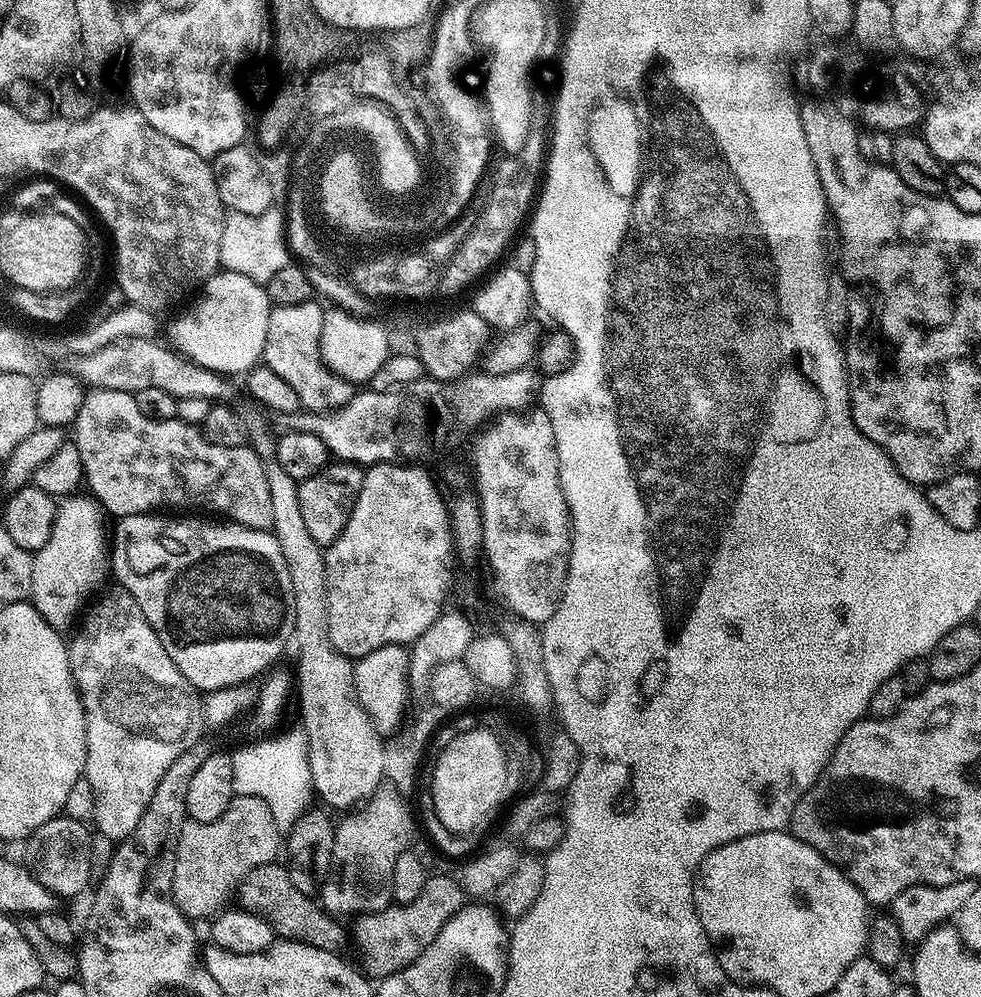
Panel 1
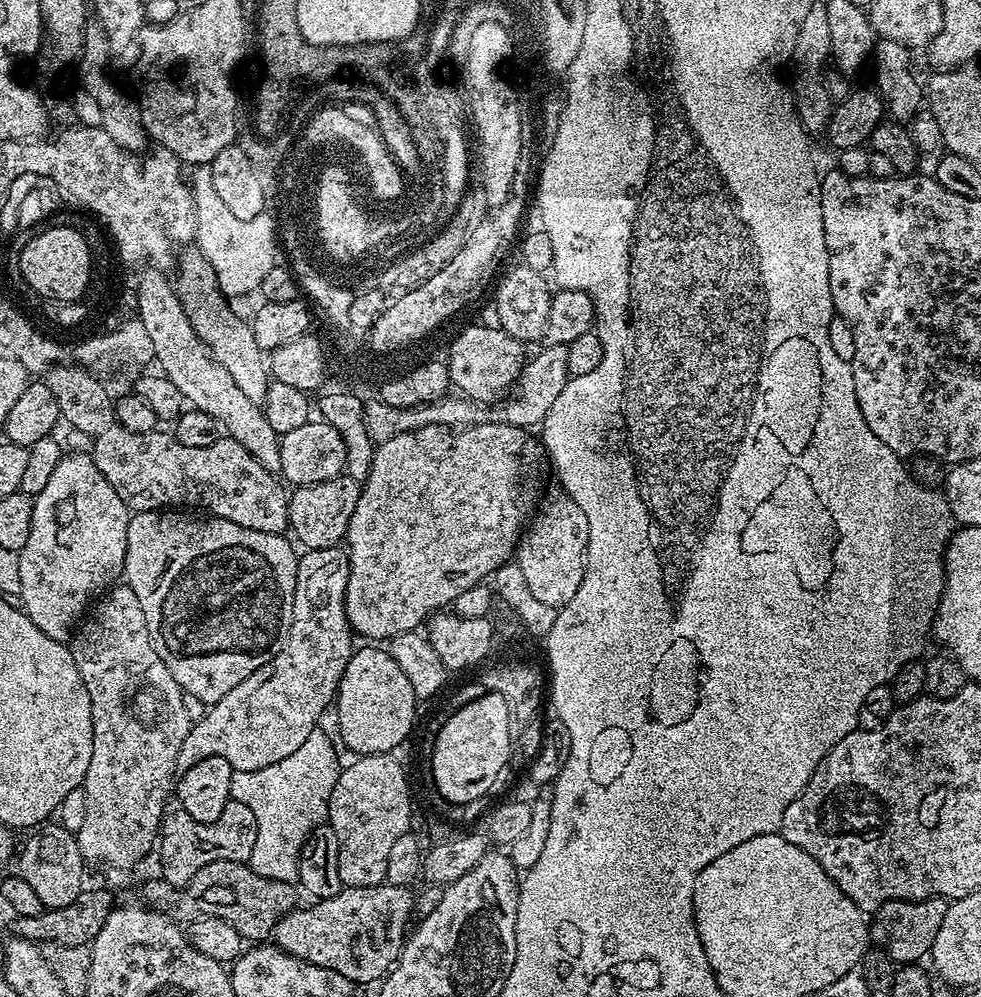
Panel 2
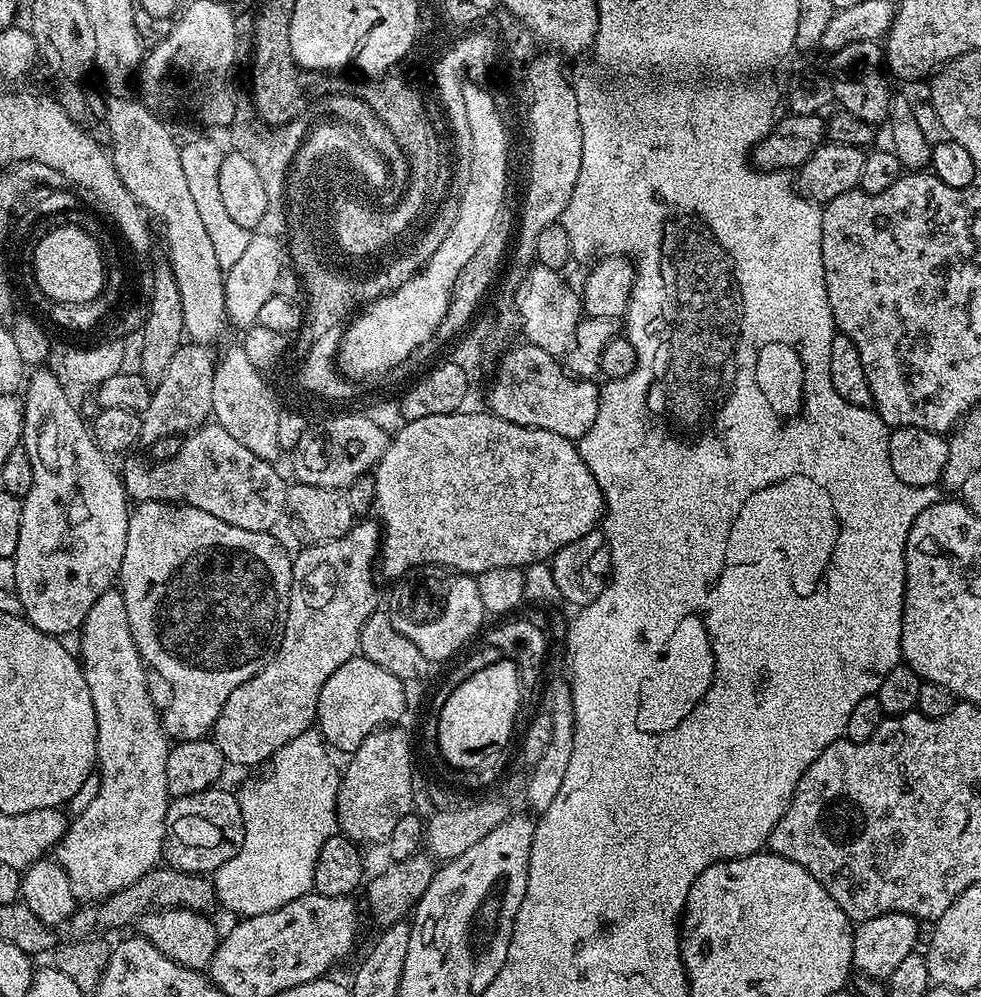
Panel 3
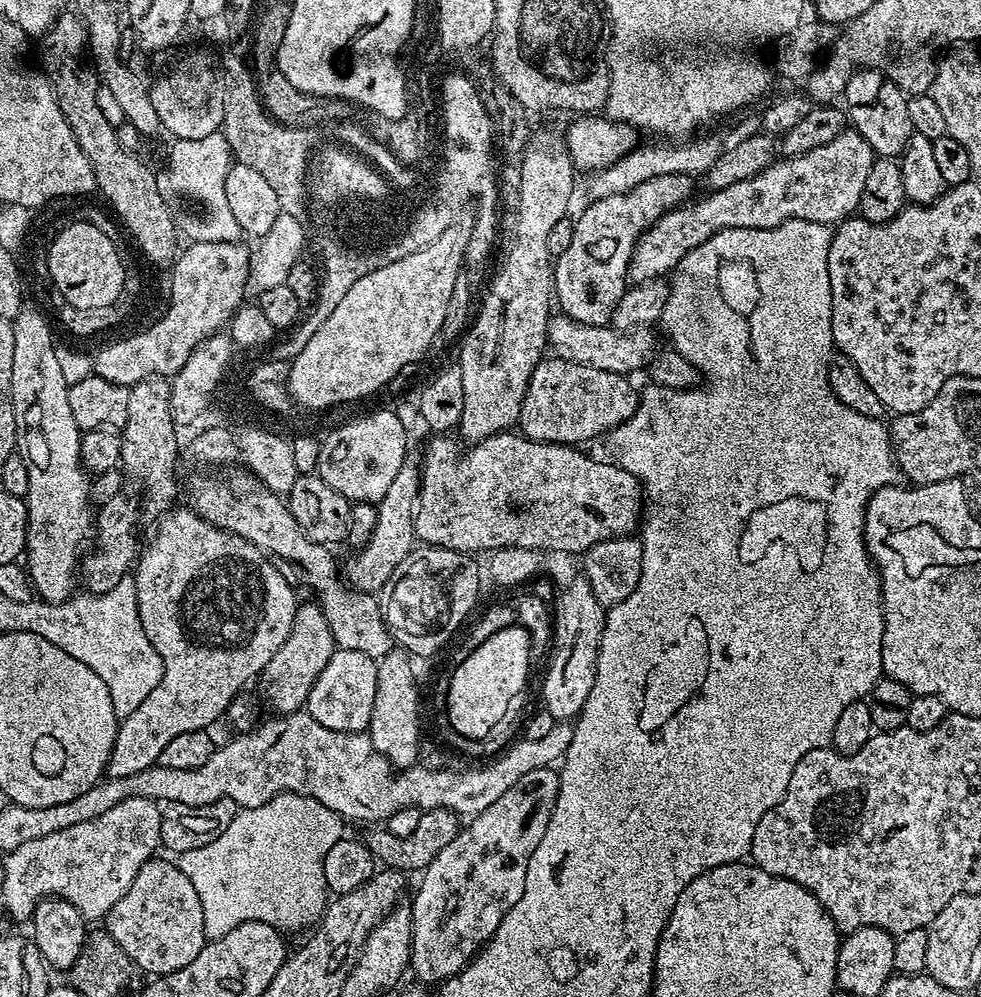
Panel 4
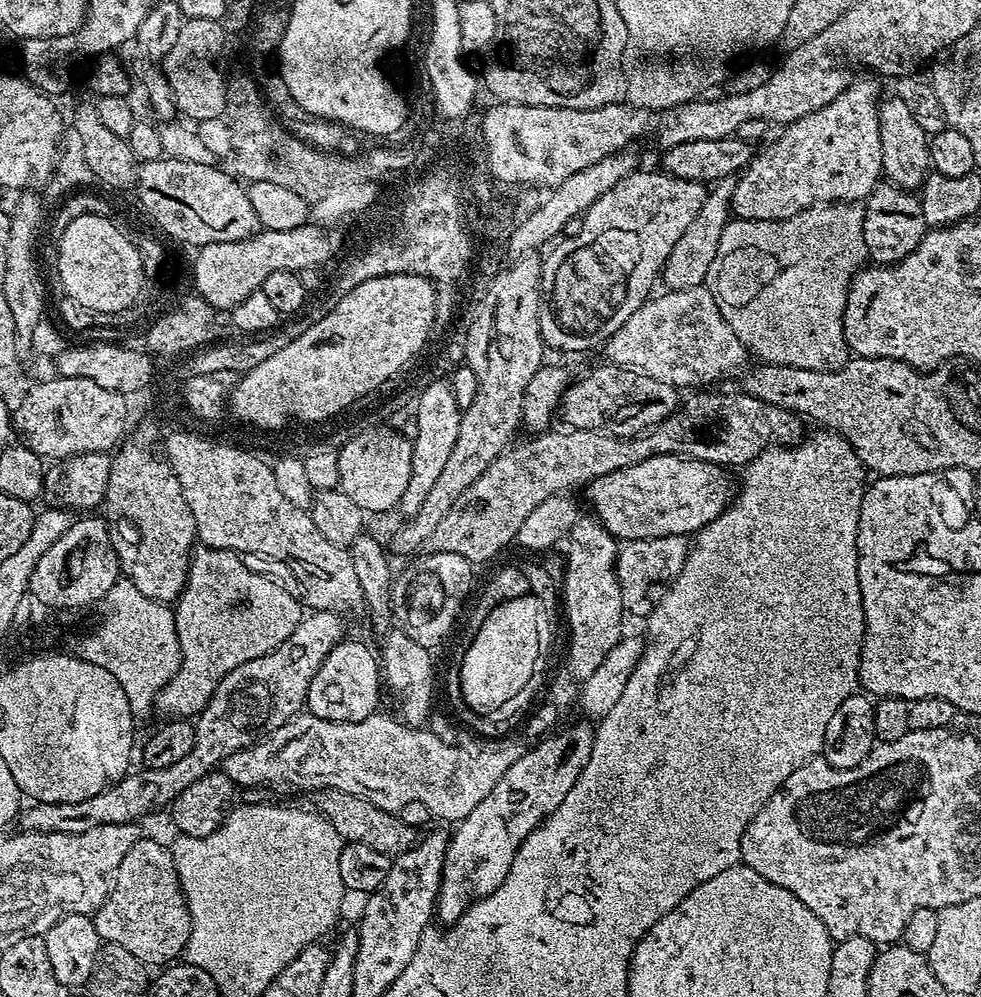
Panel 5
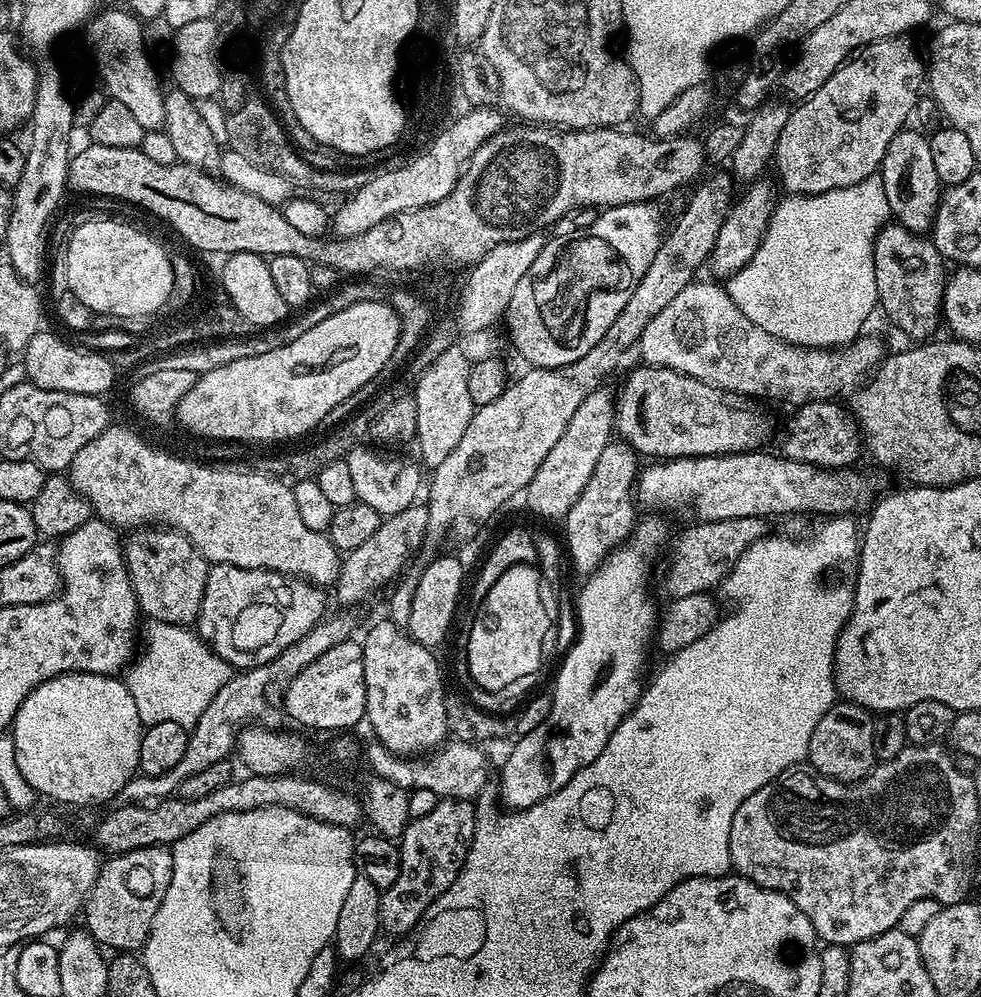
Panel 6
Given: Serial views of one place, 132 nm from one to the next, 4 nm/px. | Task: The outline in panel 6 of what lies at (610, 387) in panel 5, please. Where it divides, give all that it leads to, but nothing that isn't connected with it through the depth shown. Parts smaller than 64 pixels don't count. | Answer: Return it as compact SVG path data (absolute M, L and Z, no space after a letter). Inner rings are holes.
M639 366L615 393L615 435L641 457L657 461L677 460L679 456L728 456L732 452L754 452L765 447L772 436L772 420L755 399L739 396L709 384L698 382L672 368Z

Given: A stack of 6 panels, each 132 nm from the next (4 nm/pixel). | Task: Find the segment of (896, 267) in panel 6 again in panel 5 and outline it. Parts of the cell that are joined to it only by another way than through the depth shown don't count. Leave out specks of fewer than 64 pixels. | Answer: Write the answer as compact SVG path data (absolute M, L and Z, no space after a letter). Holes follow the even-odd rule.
M881 182L873 187L862 207L865 253L877 265L892 266L899 263L917 248L928 231L919 199L907 189L899 188L891 182Z

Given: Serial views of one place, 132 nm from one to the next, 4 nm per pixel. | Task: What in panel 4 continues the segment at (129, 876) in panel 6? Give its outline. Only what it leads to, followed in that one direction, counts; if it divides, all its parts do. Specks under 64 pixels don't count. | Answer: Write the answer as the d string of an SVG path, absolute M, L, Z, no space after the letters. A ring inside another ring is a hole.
M153 858L138 870L130 890L114 902L106 917L106 930L126 950L133 965L149 977L165 976L174 970L182 970L198 958L204 949L204 919L202 898L194 890L194 882L182 874L179 863Z

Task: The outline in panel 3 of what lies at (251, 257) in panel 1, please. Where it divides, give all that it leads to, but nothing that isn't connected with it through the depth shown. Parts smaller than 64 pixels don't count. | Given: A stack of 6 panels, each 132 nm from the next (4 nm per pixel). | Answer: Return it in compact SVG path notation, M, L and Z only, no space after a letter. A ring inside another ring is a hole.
M192 140L180 149L182 170L186 174L190 194L198 206L198 215L202 217L202 222L206 226L206 234L210 234L210 243L214 246L214 254L218 254L221 268L227 270L245 253L250 232L230 219L230 213L222 203L222 193L218 191L218 169L222 167L222 158L225 154L225 149L220 149L220 144L216 140Z

